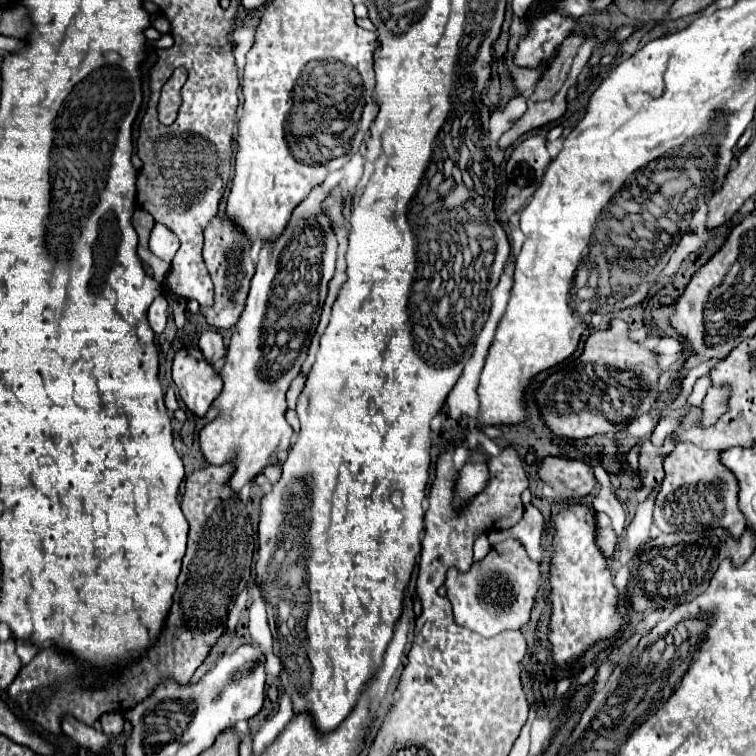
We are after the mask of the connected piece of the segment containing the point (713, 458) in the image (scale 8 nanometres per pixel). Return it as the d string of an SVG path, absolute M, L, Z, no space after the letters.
M690 441L678 445L676 453L664 463L666 477L654 507L654 523L664 533L676 531L706 531L726 527L736 537L746 529L746 517L738 507L738 481L734 473L720 463L718 451L704 451Z

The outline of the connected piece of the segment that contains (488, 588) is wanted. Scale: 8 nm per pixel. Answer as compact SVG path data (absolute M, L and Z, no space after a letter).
M506 539L502 543L496 543L490 553L482 561L476 561L466 573L448 569L446 589L448 599L454 607L456 623L484 637L492 637L506 629L520 629L528 623L530 609L538 593L538 581L540 565L528 557L520 541Z

